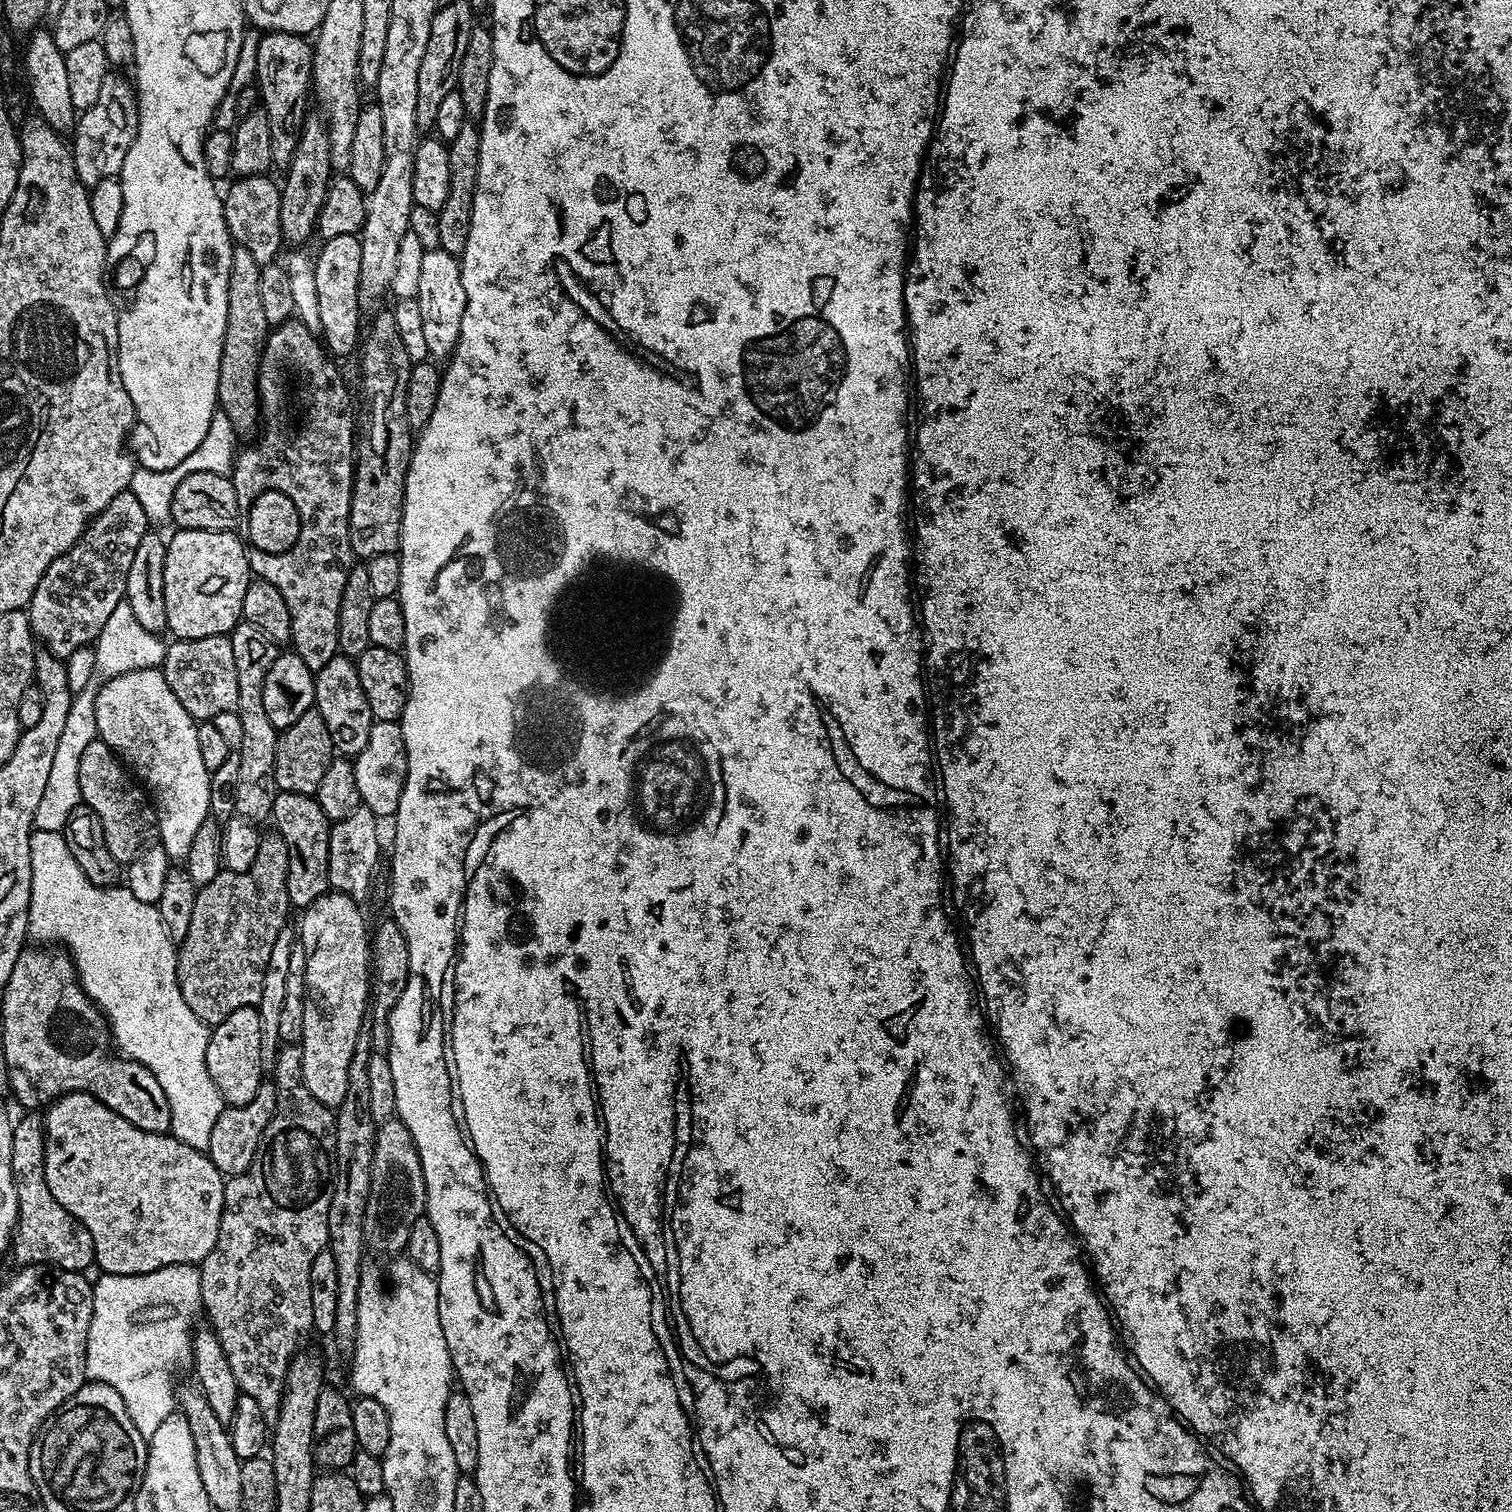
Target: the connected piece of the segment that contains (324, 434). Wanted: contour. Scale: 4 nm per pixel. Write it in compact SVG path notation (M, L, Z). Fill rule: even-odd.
M293 318L293 319L291 319L291 320L287 320L287 322L285 322L285 323L284 323L284 324L278 324L278 325L275 325L275 327L273 327L273 328L272 328L272 329L271 329L271 331L269 331L269 333L268 333L268 340L267 340L267 341L266 341L266 343L264 343L264 349L263 349L263 350L262 350L262 354L261 354L261 355L260 355L260 369L259 369L259 370L258 370L258 390L259 390L259 391L260 391L260 415L261 415L261 417L262 417L262 427L261 427L261 428L260 428L260 429L259 429L259 432L258 432L258 437L259 437L259 436L260 436L260 441L258 441L258 442L257 442L257 444L256 444L256 445L254 445L254 446L253 446L253 448L244 448L244 447L241 447L241 448L240 448L240 449L239 449L239 451L237 451L237 453L236 453L236 465L234 465L234 467L232 467L232 471L231 471L231 473L230 473L230 479L231 479L231 482L232 482L232 485L233 485L233 486L234 486L234 494L238 494L238 510L239 510L239 511L240 511L240 513L242 513L242 516L243 516L243 519L244 519L244 520L245 520L245 521L246 521L246 524L247 524L247 520L248 520L248 536L247 536L247 535L246 535L246 544L247 544L247 549L248 549L248 565L250 565L250 567L252 567L252 570L253 570L253 573L255 573L255 575L256 575L256 576L257 576L257 577L259 577L259 579L261 579L261 580L265 580L265 581L266 581L266 582L270 582L270 586L275 586L275 588L276 588L276 589L277 589L277 590L278 590L278 594L282 594L282 598L283 598L283 599L284 599L284 601L286 601L286 610L290 610L290 630L291 630L291 631L292 631L292 639L291 639L291 641L290 641L290 648L291 648L291 651L293 651L293 652L296 652L296 653L297 653L297 654L298 654L298 658L302 658L302 662L306 662L306 666L310 666L310 670L311 670L311 671L312 671L312 673L315 673L315 672L317 672L317 671L318 671L318 670L322 670L322 666L326 666L326 662L330 662L330 658L334 658L334 657L335 657L335 656L337 656L337 655L338 655L338 653L339 653L339 652L340 652L340 647L339 647L339 646L338 646L338 606L342 606L342 586L346 586L346 574L347 574L347 573L348 573L348 570L349 570L349 568L351 568L351 567L353 567L353 564L354 564L354 557L353 557L353 554L352 554L352 547L351 547L351 546L350 546L350 534L349 534L349 533L348 533L348 519L349 519L349 518L350 518L350 502L351 502L351 501L352 501L352 477L353 477L353 475L354 475L354 444L353 444L353 448L352 448L352 400L351 400L351 398L350 398L350 397L348 397L348 388L347 388L347 386L346 386L346 385L344 385L344 380L343 380L343 378L342 378L342 377L340 377L340 372L339 372L339 370L338 370L338 369L336 369L336 364L335 364L335 363L336 363L336 364L337 364L337 361L336 361L336 360L335 360L335 359L333 359L333 357L332 357L332 356L331 356L331 355L329 355L329 353L328 353L328 352L327 352L327 351L326 351L326 349L325 349L325 347L324 347L324 345L323 345L323 343L321 343L321 341L320 341L320 340L319 340L319 339L318 339L318 336L317 336L317 335L316 335L316 334L314 334L314 333L311 333L311 332L310 332L310 330L308 330L308 329L307 329L307 328L306 328L306 326L304 326L304 325L303 325L303 324L302 324L302 323L300 323L300 321L299 321L299 320L298 320L298 319L296 319L296 318Z

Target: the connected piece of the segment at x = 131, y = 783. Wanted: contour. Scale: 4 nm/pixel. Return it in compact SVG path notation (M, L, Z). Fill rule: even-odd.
M94 739L90 746L86 746L86 750L82 750L82 762L78 762L78 786L80 799L86 805L87 811L98 814L98 822L102 822L102 834L106 838L106 850L110 850L117 864L121 866L131 864L157 839L156 810L147 791L133 779L129 769L112 748L106 746L104 740Z

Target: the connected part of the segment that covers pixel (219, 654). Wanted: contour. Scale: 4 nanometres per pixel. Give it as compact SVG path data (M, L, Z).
M211 636L193 640L173 639L171 643L164 649L162 671L170 690L174 690L174 698L178 698L182 706L186 706L193 718L199 717L200 708L208 718L219 712L235 712L238 706L238 674L234 666L234 646L231 639L228 636Z

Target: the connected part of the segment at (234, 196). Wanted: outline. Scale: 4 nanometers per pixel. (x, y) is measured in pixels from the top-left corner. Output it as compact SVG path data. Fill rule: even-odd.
M271 175L246 176L233 179L228 193L223 193L224 217L228 232L235 247L247 250L254 262L260 265L273 263L285 243L280 230L280 184L271 180Z

